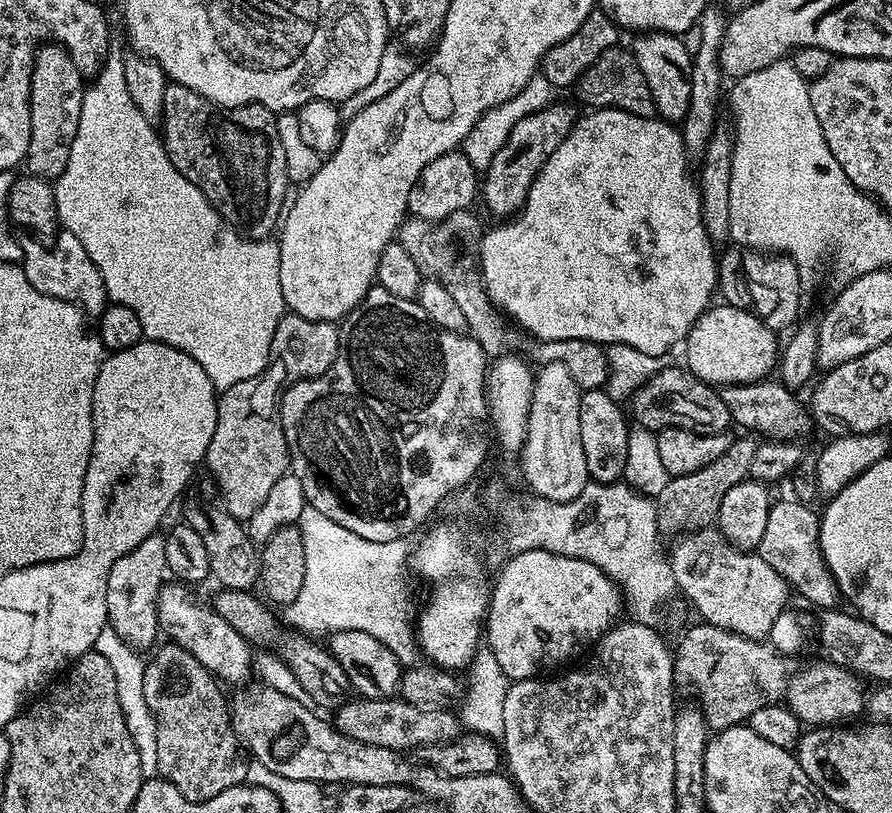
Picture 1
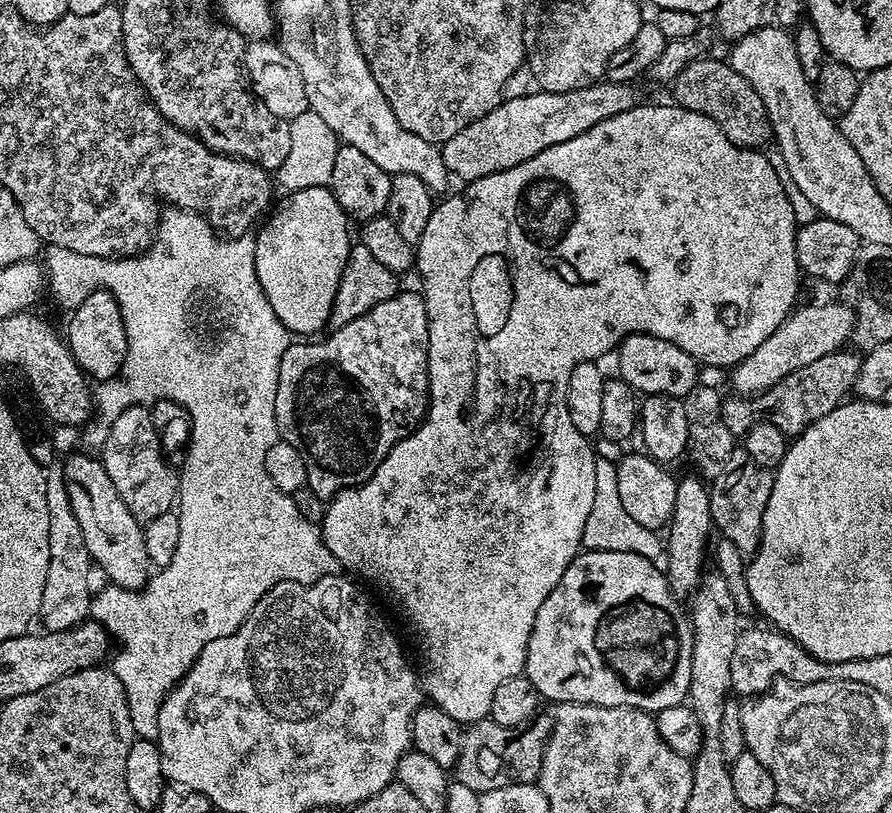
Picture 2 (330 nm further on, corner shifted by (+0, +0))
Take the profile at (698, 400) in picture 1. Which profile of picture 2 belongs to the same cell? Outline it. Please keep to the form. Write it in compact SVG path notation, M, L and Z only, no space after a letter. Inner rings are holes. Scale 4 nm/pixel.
M837 350L826 354L822 358L818 358L818 362L810 362L810 366L802 366L798 370L786 374L786 378L782 378L782 382L778 382L773 388L768 388L751 398L725 399L721 406L721 418L724 420L726 428L734 437L743 438L748 435L755 424L763 422L778 426L778 430L782 430L789 438L799 436L814 422L818 422L818 418L826 418L826 414L830 414L830 410L845 403L846 397L853 391L862 360L859 355L855 356L855 354L857 355L855 351L852 351L853 353L848 351Z

